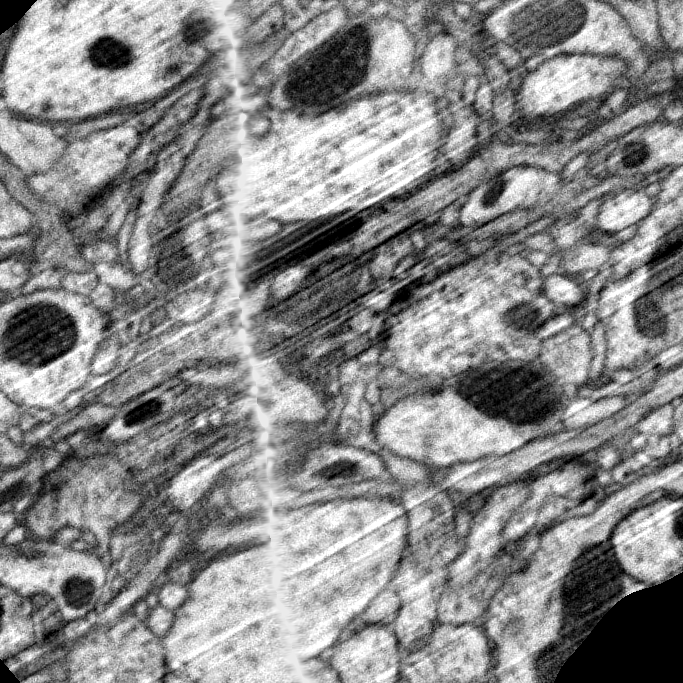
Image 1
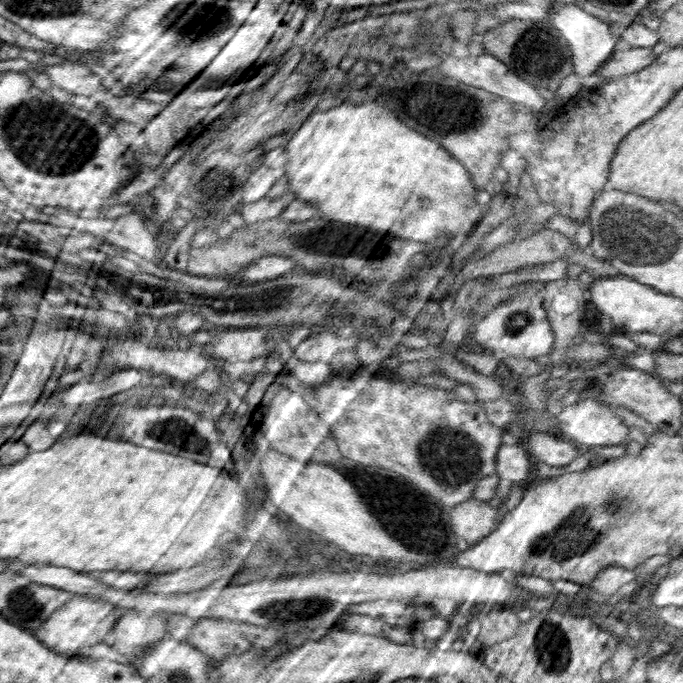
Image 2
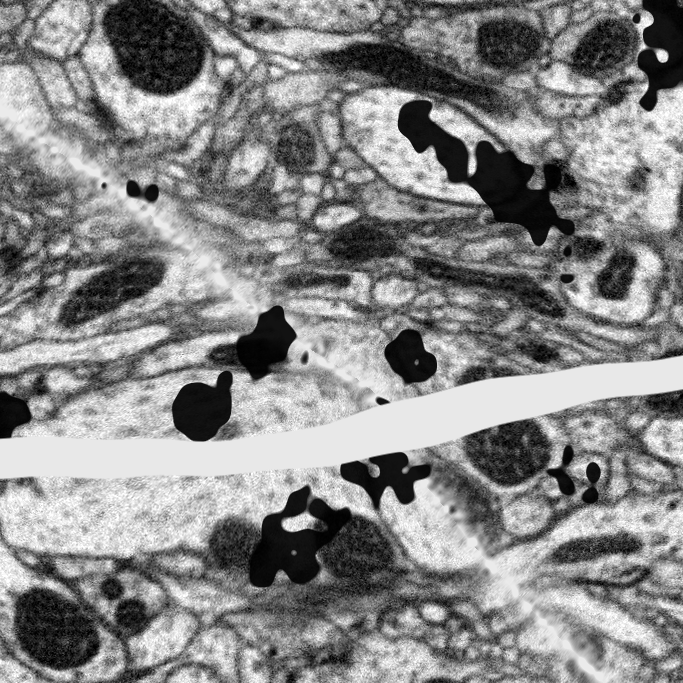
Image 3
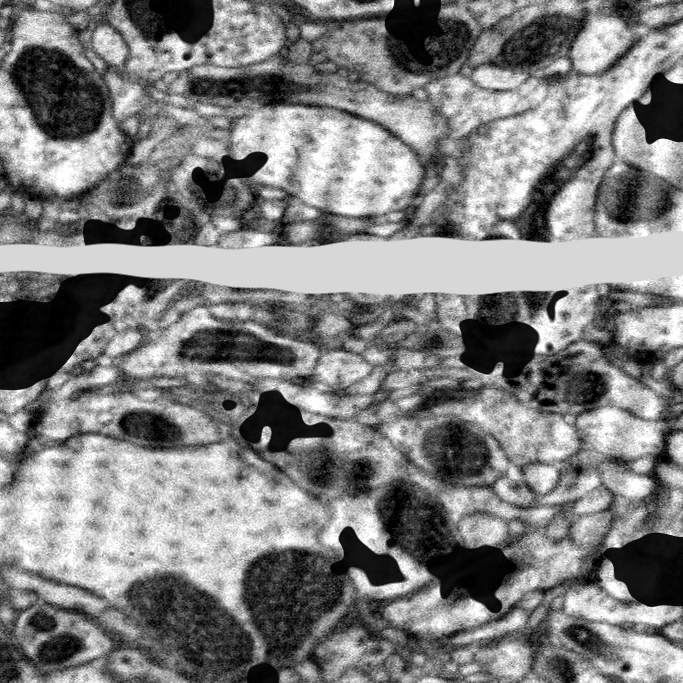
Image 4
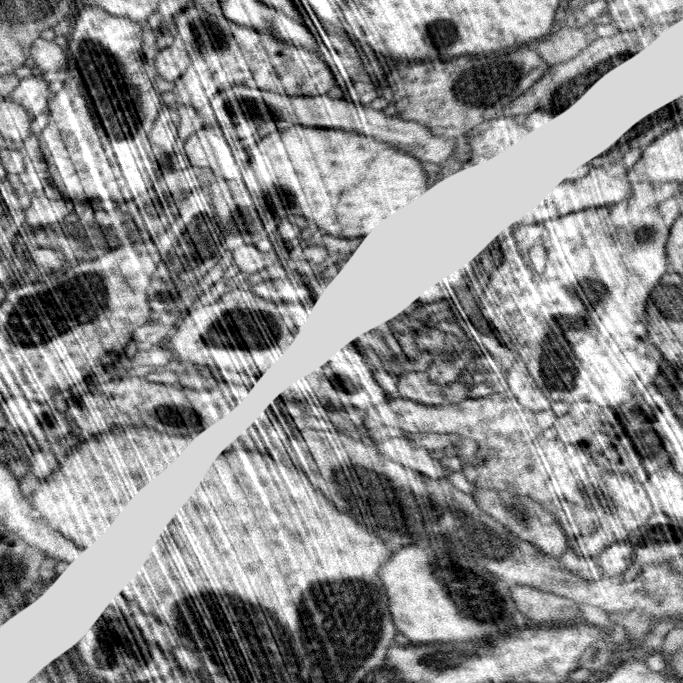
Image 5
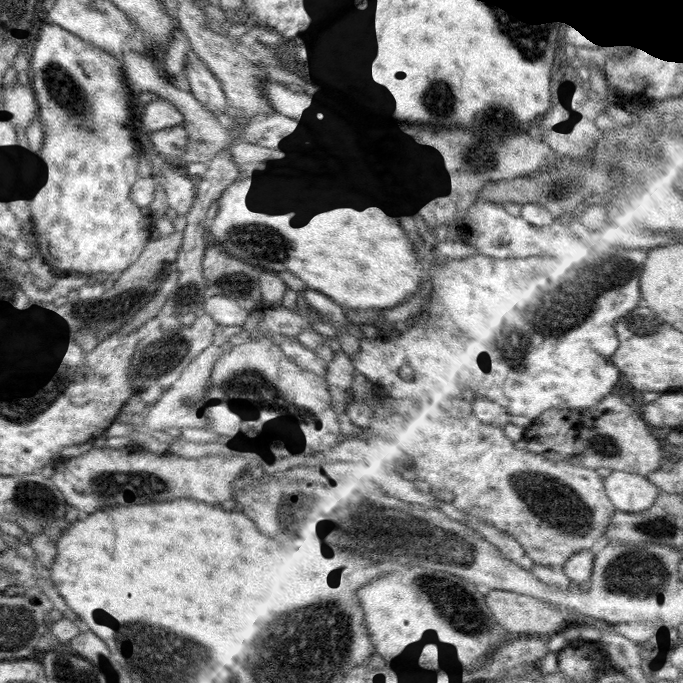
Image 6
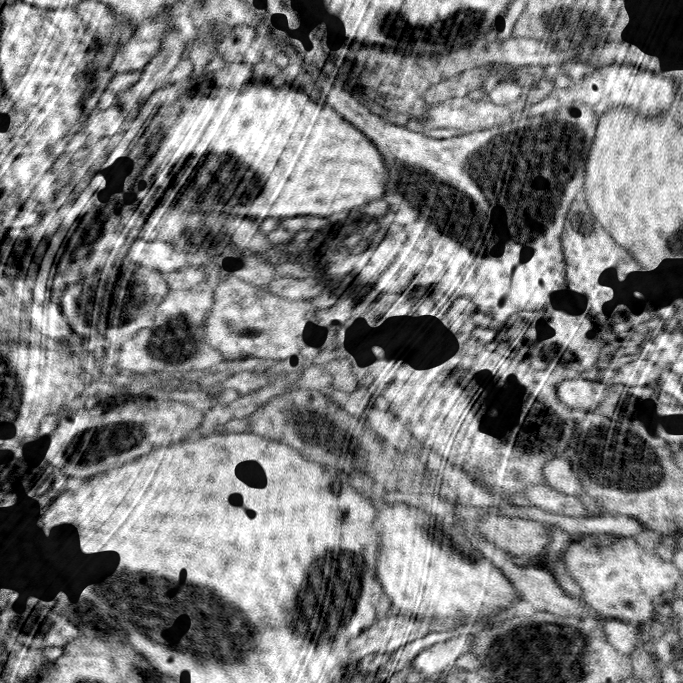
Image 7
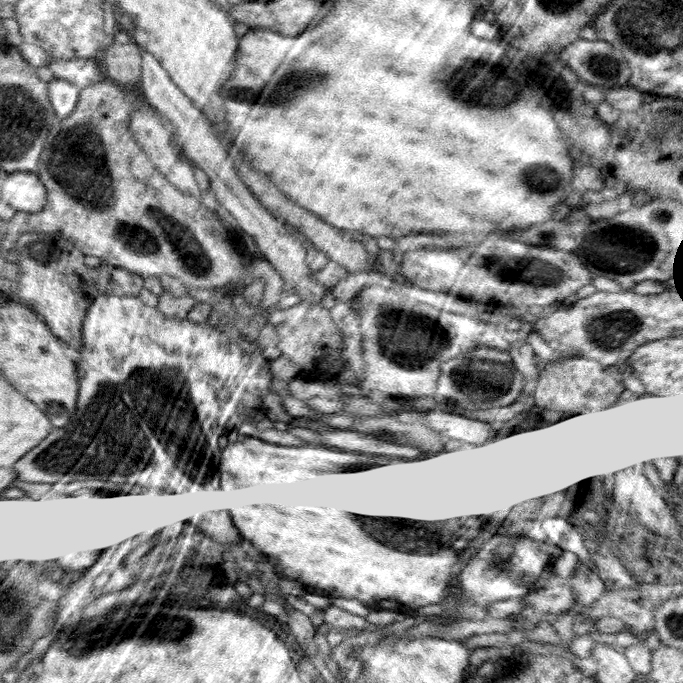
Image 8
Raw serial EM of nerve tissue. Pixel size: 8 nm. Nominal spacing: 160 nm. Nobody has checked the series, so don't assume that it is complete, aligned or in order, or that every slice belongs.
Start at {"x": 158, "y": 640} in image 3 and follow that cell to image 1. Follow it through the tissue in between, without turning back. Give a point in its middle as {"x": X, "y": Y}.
{"x": 368, "y": 663}

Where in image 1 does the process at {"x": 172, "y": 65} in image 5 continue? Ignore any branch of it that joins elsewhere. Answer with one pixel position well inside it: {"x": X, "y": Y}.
{"x": 7, "y": 275}

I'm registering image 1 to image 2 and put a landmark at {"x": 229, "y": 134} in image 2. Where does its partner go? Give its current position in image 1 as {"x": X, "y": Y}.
{"x": 147, "y": 242}

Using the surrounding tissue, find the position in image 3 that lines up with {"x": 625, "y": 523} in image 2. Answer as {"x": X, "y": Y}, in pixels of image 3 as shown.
{"x": 680, "y": 536}

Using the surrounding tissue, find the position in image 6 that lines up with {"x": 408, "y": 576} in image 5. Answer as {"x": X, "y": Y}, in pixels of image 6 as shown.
{"x": 373, "y": 590}

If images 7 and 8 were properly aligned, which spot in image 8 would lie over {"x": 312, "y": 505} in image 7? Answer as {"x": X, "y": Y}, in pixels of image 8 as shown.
{"x": 303, "y": 156}

